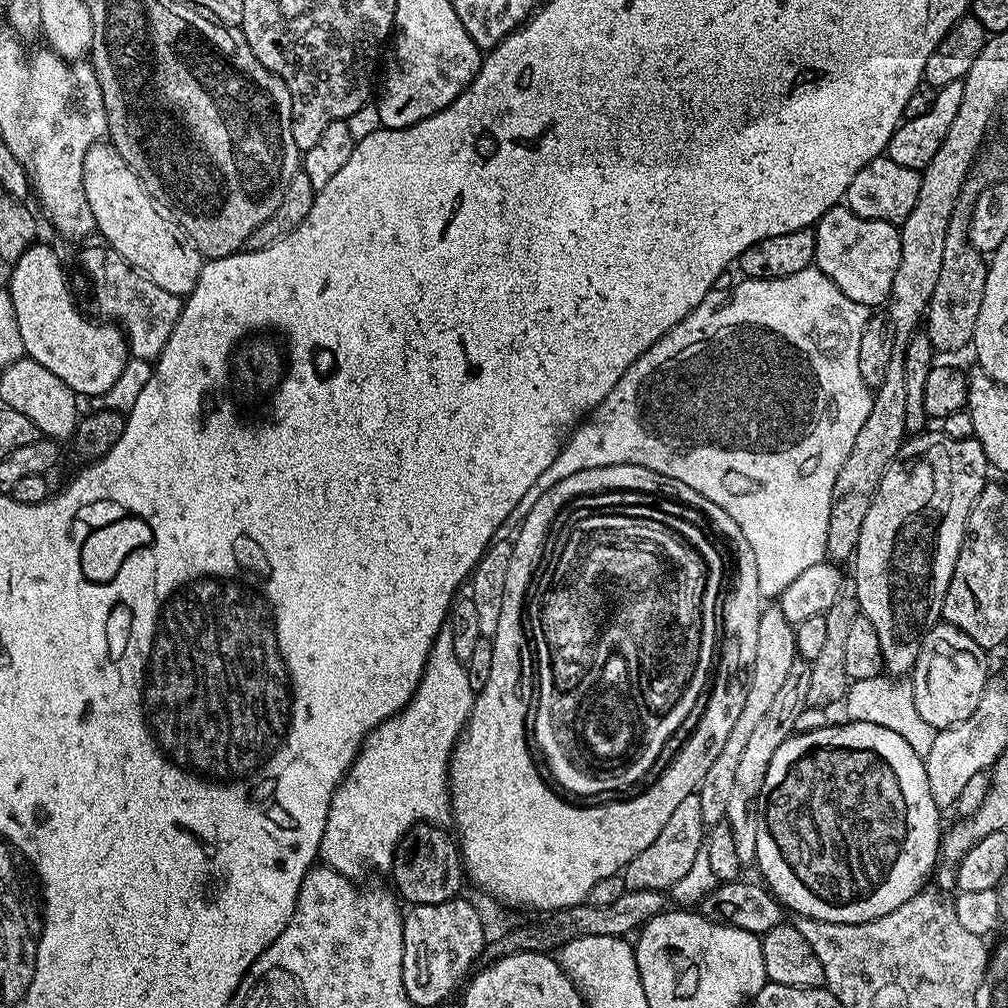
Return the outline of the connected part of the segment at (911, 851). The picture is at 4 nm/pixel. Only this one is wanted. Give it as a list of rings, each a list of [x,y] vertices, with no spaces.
[[[848,720],[843,723],[833,723],[827,728],[819,728],[813,732],[795,733],[786,742],[782,742],[774,758],[770,758],[770,770],[766,770],[766,782],[762,782],[760,800],[756,803],[758,850],[755,867],[760,868],[761,874],[764,875],[762,880],[768,891],[789,913],[835,924],[861,924],[874,918],[882,918],[882,914],[890,914],[890,910],[898,910],[902,902],[910,902],[910,898],[917,896],[927,885],[924,883],[927,882],[932,867],[935,866],[936,860],[938,864],[941,859],[942,812],[930,794],[930,778],[926,778],[924,757],[916,753],[914,746],[910,746],[910,742],[902,738],[902,734],[894,734],[894,730],[886,730],[886,726],[874,726],[874,722]]]

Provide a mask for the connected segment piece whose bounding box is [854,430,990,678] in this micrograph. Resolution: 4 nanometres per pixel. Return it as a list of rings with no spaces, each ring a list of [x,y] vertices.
[[[925,430],[911,438],[905,439],[904,445],[898,450],[896,457],[886,466],[886,474],[882,474],[882,482],[878,482],[878,490],[870,502],[870,510],[866,510],[866,519],[862,521],[862,534],[858,534],[858,546],[854,557],[856,564],[856,597],[860,603],[861,613],[870,618],[874,630],[878,633],[878,646],[882,646],[882,658],[884,659],[883,671],[896,678],[904,678],[911,673],[912,667],[916,665],[918,650],[922,646],[924,636],[941,619],[944,610],[944,599],[946,590],[950,586],[950,578],[954,574],[954,566],[958,562],[960,548],[964,544],[964,531],[968,529],[968,515],[974,506],[974,502],[982,494],[985,484],[989,483],[990,465],[982,446],[974,438],[959,440],[950,438],[944,431]]]

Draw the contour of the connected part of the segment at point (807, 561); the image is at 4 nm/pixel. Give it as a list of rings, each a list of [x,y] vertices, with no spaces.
[[[815,266],[806,270],[798,270],[798,274],[790,274],[786,278],[770,278],[769,280],[741,279],[741,284],[732,288],[727,296],[723,287],[717,286],[702,298],[702,302],[669,330],[646,354],[642,354],[622,378],[618,378],[618,386],[606,394],[606,398],[588,413],[586,419],[577,424],[576,431],[564,443],[564,449],[546,466],[538,482],[526,490],[526,498],[518,502],[512,512],[511,519],[519,522],[524,515],[542,498],[546,490],[550,490],[562,478],[570,478],[570,474],[578,474],[582,470],[594,470],[611,464],[637,464],[646,466],[648,472],[657,472],[664,476],[665,481],[677,485],[685,484],[690,490],[698,490],[709,505],[722,506],[734,522],[738,522],[738,530],[742,530],[746,542],[750,542],[750,550],[754,550],[754,566],[758,566],[758,590],[761,597],[779,598],[794,578],[805,573],[810,566],[823,561],[826,556],[826,526],[830,526],[830,506],[834,494],[834,482],[838,482],[838,470],[842,470],[842,462],[850,454],[854,446],[854,438],[858,438],[858,430],[866,423],[872,409],[873,389],[862,382],[862,373],[858,370],[858,342],[862,342],[862,330],[866,319],[863,304],[854,302],[842,294],[842,290],[832,287],[832,280]]]

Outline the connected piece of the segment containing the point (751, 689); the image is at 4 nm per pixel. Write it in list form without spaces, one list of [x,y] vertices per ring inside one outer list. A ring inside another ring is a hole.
[[[772,602],[769,606],[761,607],[758,618],[758,642],[754,650],[754,662],[750,669],[750,675],[746,683],[746,706],[742,706],[742,714],[738,714],[734,721],[730,734],[726,737],[726,743],[722,745],[722,751],[718,758],[706,770],[706,778],[702,778],[698,789],[698,803],[702,806],[702,818],[705,825],[721,823],[726,817],[726,805],[730,802],[730,793],[734,787],[734,777],[738,771],[738,761],[742,759],[742,753],[750,739],[750,733],[756,729],[758,721],[766,714],[766,709],[774,703],[774,697],[778,695],[778,689],[790,678],[790,666],[798,658],[796,655],[796,630],[794,625],[787,620],[780,609],[779,603]]]

